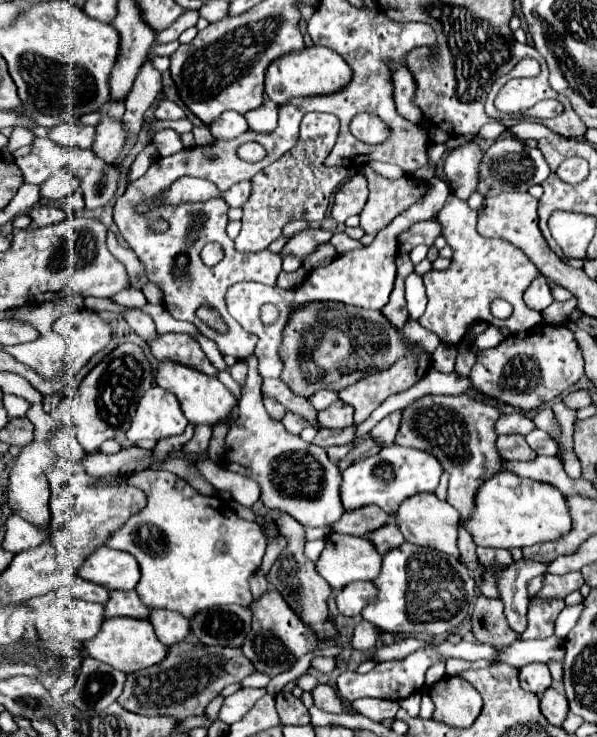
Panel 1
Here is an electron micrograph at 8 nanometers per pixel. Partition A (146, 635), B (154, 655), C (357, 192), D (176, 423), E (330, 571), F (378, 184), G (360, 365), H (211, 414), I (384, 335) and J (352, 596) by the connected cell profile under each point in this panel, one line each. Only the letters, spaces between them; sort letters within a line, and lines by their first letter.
A B
C
D
E
F
G I
H
J

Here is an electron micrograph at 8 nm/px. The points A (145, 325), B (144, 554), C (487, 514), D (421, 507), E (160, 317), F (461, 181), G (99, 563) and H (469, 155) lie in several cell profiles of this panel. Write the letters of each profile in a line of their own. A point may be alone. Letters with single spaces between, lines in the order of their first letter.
A
B
C
D
E
F H
G

